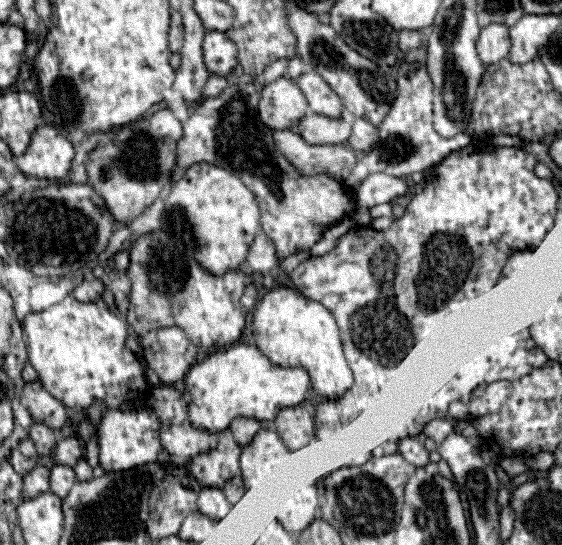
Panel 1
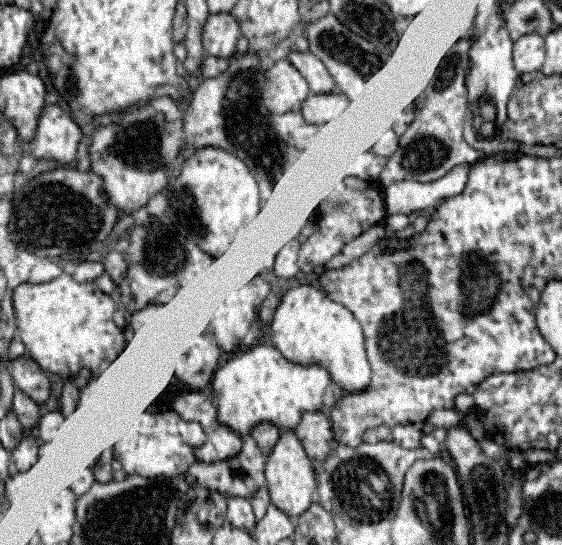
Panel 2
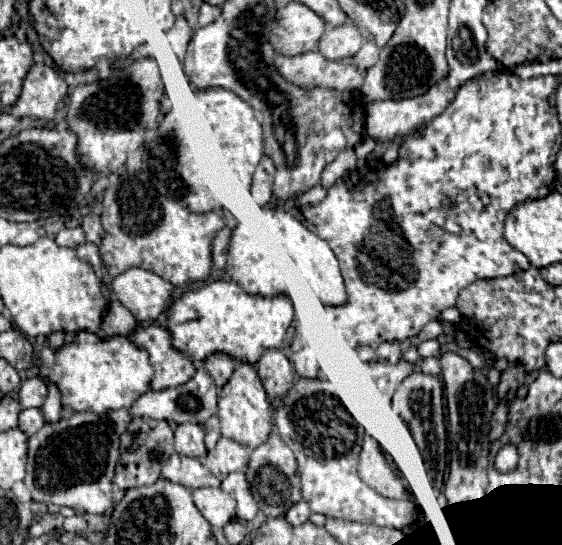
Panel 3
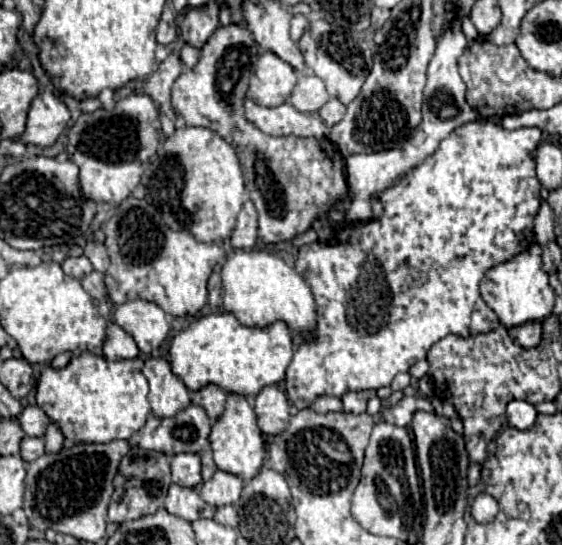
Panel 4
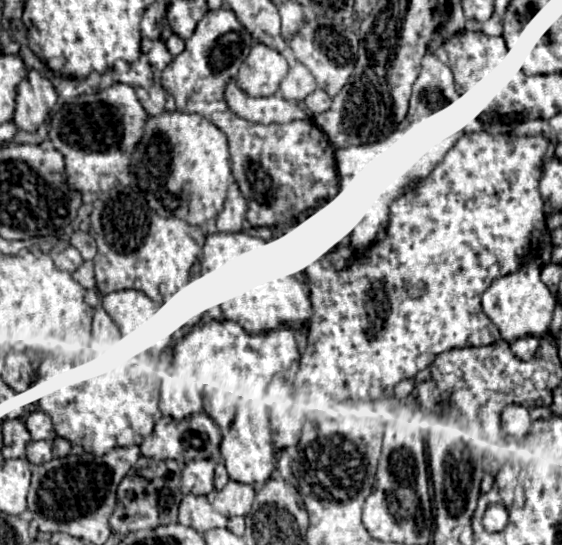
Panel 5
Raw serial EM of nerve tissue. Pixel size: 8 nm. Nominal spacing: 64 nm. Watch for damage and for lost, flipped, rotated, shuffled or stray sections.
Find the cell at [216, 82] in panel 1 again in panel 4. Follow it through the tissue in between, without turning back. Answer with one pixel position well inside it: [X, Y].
[190, 56]

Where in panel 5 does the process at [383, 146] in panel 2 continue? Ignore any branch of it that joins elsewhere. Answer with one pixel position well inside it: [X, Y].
[319, 102]

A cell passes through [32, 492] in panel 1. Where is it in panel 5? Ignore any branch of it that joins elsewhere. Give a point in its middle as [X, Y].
[16, 437]

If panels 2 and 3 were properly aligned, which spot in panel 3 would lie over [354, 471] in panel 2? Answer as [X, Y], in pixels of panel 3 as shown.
[316, 409]

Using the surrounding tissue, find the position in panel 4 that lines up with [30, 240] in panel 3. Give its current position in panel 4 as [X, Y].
[36, 267]

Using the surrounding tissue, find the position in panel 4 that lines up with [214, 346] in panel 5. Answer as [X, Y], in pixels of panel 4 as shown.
[211, 336]

